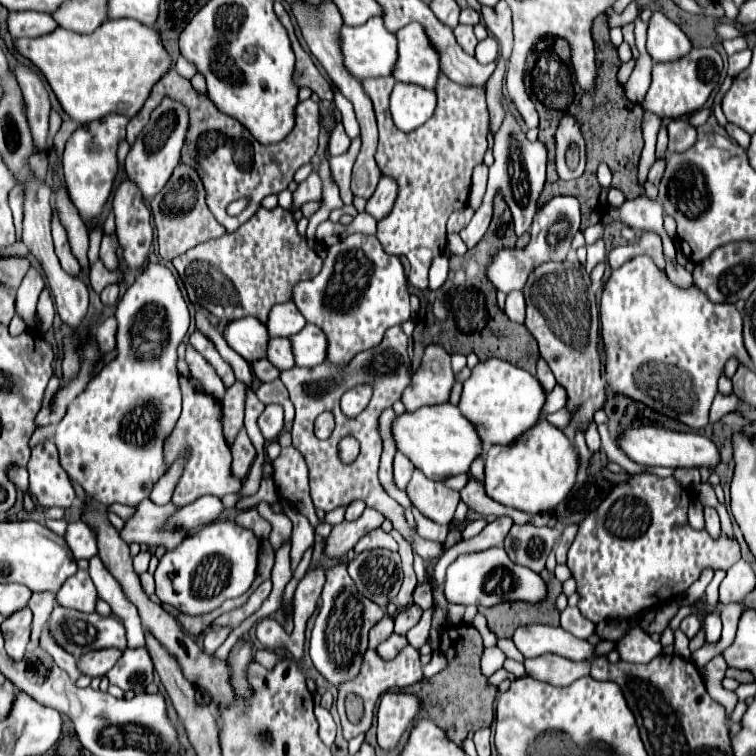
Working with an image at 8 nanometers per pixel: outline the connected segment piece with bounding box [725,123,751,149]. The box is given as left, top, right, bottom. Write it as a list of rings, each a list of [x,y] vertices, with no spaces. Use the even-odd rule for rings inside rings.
[[[727,123],[725,129],[728,135],[743,148],[747,149],[750,144],[751,136],[740,127]]]

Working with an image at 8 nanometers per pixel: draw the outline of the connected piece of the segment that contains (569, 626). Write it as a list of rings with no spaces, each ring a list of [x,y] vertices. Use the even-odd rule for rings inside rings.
[[[567,607],[563,613],[561,613],[561,627],[565,631],[569,631],[571,635],[579,637],[579,639],[587,639],[593,635],[593,629],[595,625],[591,621],[587,621],[577,607]]]

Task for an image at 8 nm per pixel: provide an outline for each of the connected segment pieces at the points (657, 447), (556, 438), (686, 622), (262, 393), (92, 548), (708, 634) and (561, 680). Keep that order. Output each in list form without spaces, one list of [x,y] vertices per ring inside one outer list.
[[[627,427],[619,437],[615,439],[621,451],[635,463],[643,467],[715,467],[719,463],[719,451],[713,441],[709,441],[703,435],[697,433],[681,433],[681,431],[671,431],[671,429],[661,429],[661,427]]]
[[[543,419],[533,425],[529,433],[523,433],[513,441],[513,445],[493,445],[487,451],[483,487],[485,493],[501,505],[515,507],[525,513],[551,511],[573,489],[577,467],[579,457],[573,443],[561,433],[561,429]]]
[[[689,615],[689,617],[685,617],[683,621],[681,621],[681,627],[679,627],[689,639],[693,639],[697,633],[699,633],[699,629],[701,629],[701,623],[699,623],[699,619],[695,617],[695,615]]]
[[[275,379],[275,381],[269,381],[269,383],[261,383],[255,393],[257,393],[257,397],[259,397],[265,405],[269,405],[269,403],[279,403],[279,405],[283,405],[285,431],[291,431],[293,403],[291,403],[291,399],[289,399],[289,393],[287,393],[285,385],[283,385],[279,379]]]
[[[85,521],[69,523],[65,531],[65,541],[75,559],[91,559],[93,555],[97,555],[95,531]]]
[[[707,615],[703,621],[705,643],[717,643],[721,639],[721,619],[717,615]]]
[[[541,655],[535,659],[525,659],[525,671],[529,677],[537,681],[545,681],[555,687],[567,687],[579,677],[589,675],[591,663],[589,661],[571,661],[561,655]]]

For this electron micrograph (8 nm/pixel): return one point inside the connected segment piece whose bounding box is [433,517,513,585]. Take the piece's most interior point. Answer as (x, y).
(494, 533)

